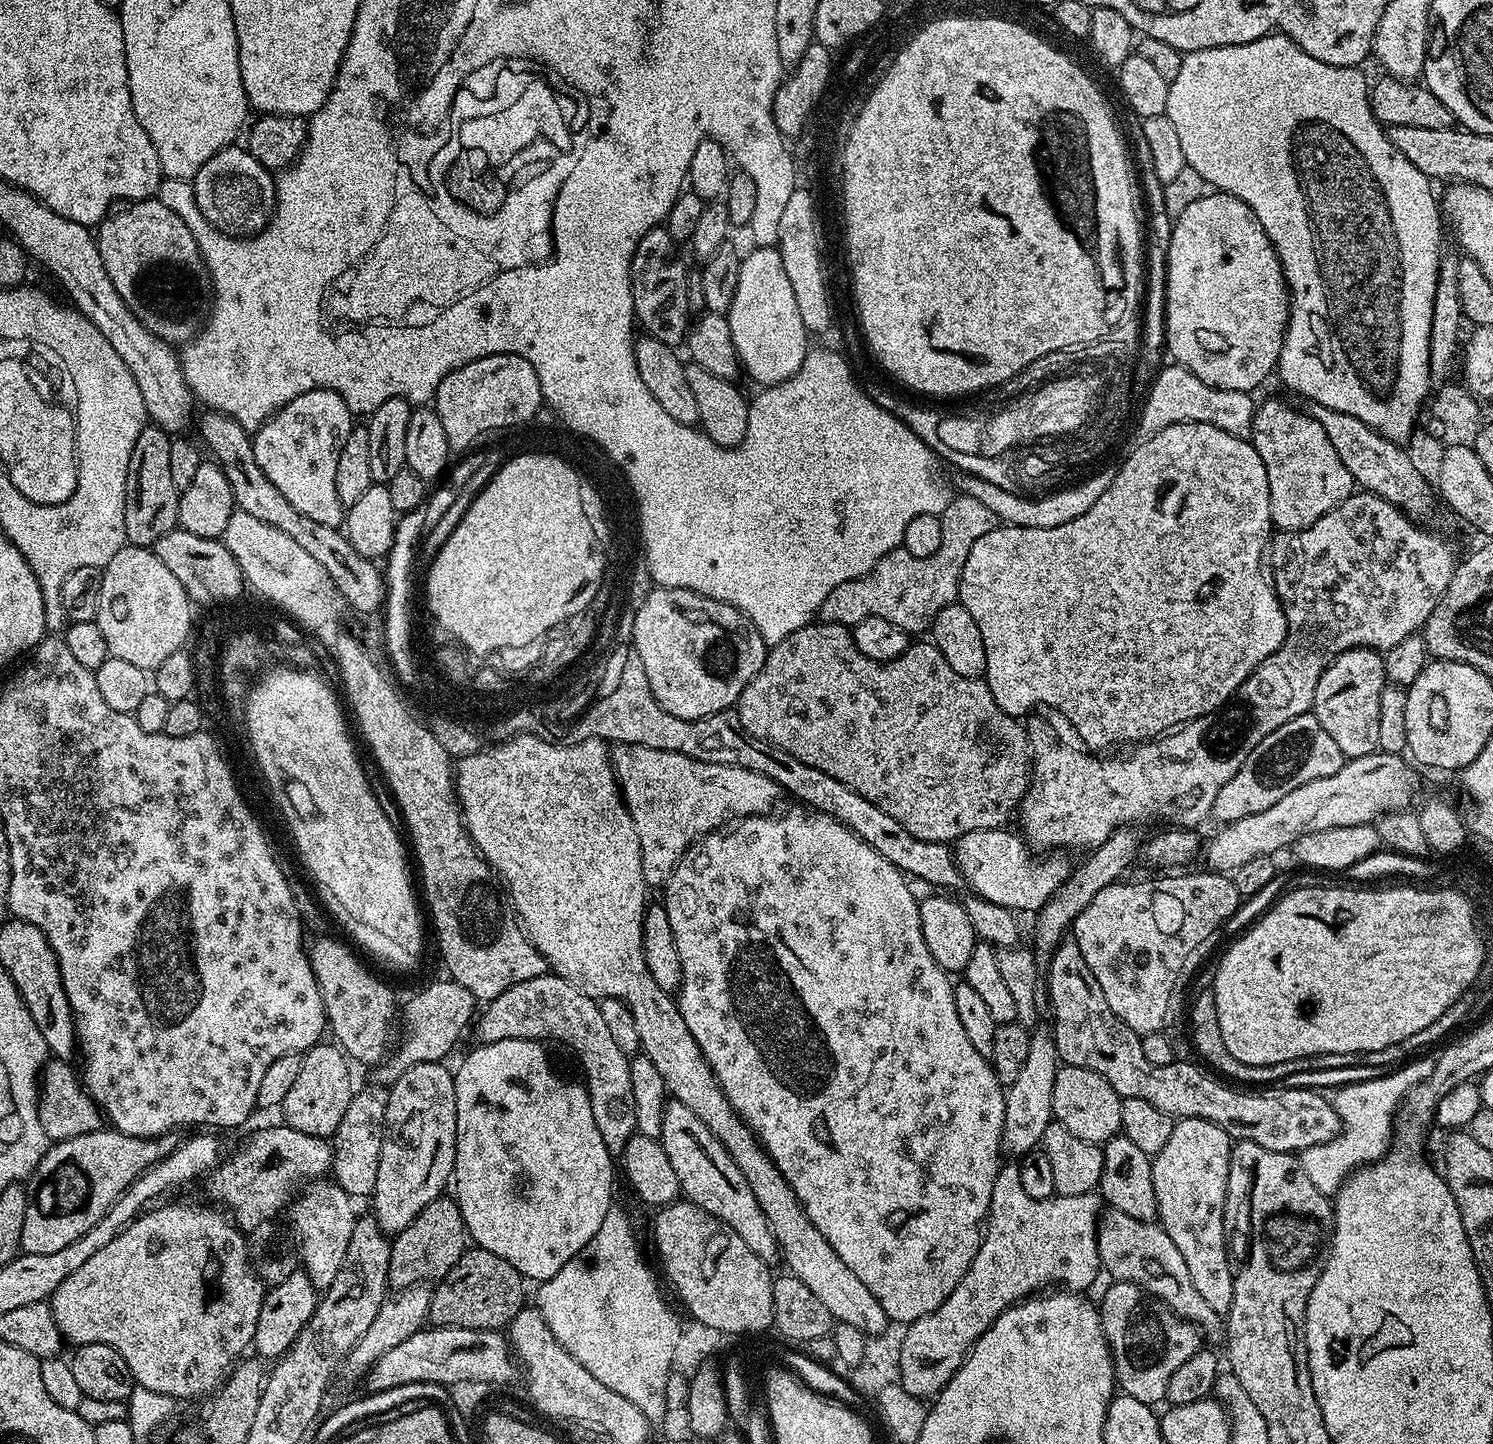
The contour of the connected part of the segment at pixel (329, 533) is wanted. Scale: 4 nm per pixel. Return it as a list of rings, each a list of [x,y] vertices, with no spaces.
[[[204,410],[201,413],[198,416],[198,428],[200,424],[200,436],[205,444],[203,447],[213,452],[209,453],[226,474],[232,497],[236,499],[236,508],[258,518],[258,522],[274,526],[274,530],[282,530],[282,534],[289,536],[297,546],[302,546],[302,550],[307,550],[318,561],[318,566],[330,574],[348,608],[352,607],[356,612],[379,613],[385,607],[386,585],[385,573],[378,567],[377,561],[358,554],[340,528],[331,528],[322,522],[314,522],[314,518],[306,518],[302,510],[294,510],[294,506],[282,498],[278,486],[274,486],[274,482],[262,474],[262,466],[258,466],[258,458],[254,458],[252,436],[239,422],[221,412]]]

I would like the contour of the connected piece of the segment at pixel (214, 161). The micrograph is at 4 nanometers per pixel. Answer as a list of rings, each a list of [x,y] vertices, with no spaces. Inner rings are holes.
[[[229,146],[214,154],[200,167],[200,175],[191,181],[198,210],[212,227],[226,236],[251,238],[268,226],[276,206],[276,181],[248,152],[247,147]]]

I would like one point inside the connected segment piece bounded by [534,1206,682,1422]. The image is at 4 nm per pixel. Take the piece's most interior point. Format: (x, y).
(605, 1307)

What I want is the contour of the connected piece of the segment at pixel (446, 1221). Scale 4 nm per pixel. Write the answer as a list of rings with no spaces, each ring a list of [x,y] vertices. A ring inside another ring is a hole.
[[[443,1194],[430,1202],[404,1230],[394,1236],[391,1246],[388,1282],[393,1289],[443,1281],[445,1274],[460,1261],[466,1251],[464,1219],[455,1199]]]

